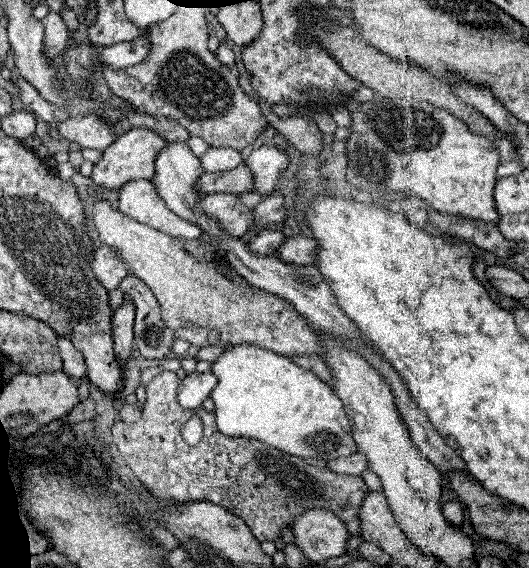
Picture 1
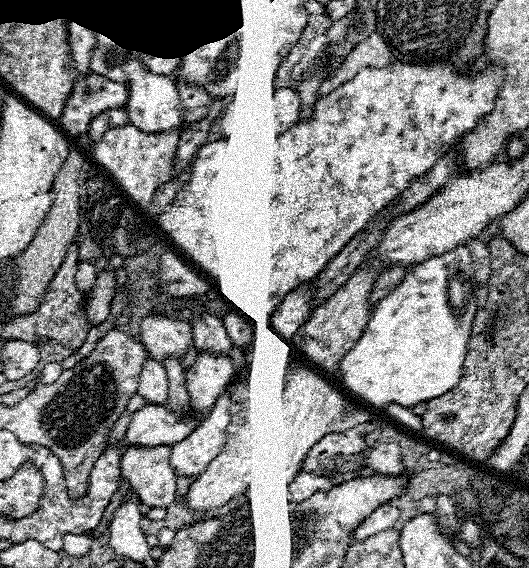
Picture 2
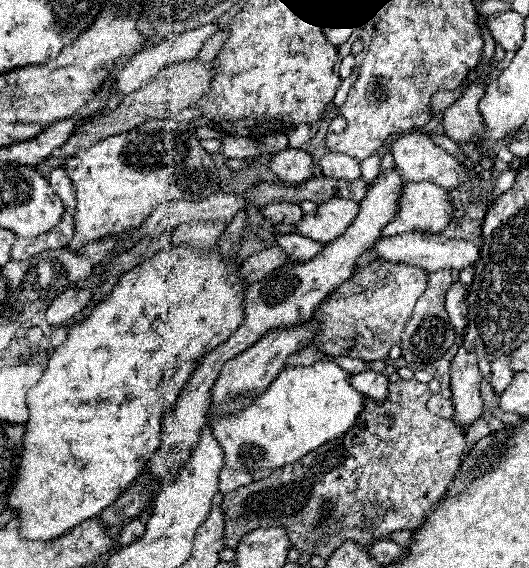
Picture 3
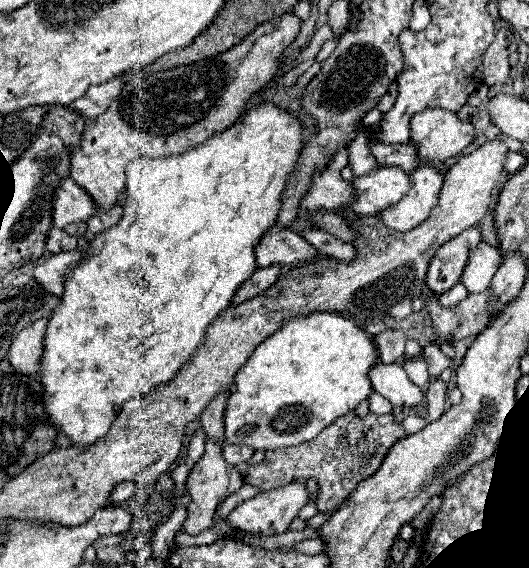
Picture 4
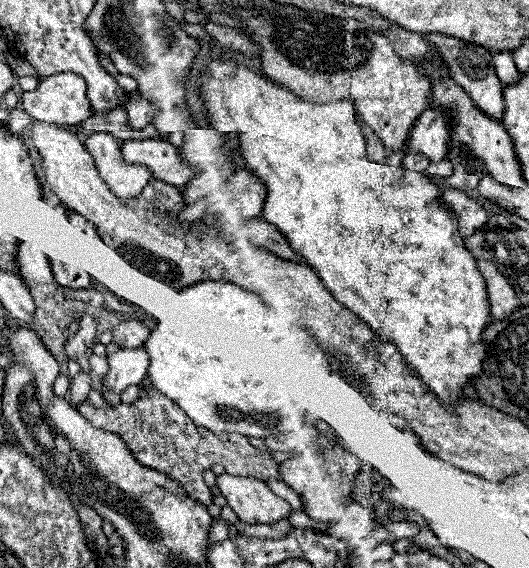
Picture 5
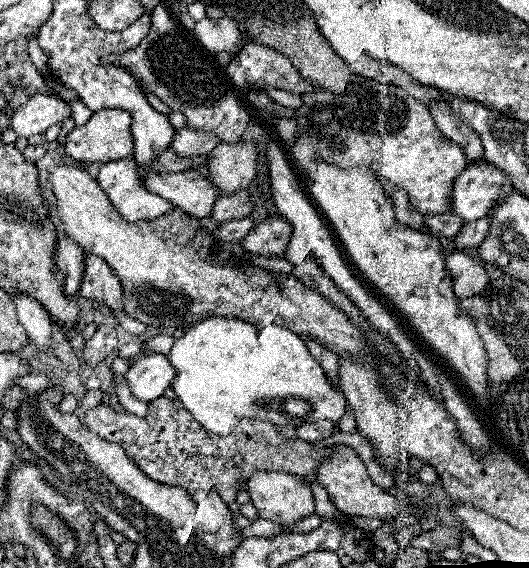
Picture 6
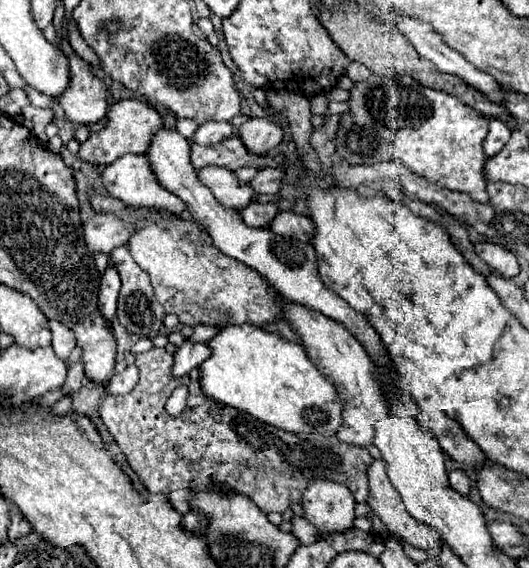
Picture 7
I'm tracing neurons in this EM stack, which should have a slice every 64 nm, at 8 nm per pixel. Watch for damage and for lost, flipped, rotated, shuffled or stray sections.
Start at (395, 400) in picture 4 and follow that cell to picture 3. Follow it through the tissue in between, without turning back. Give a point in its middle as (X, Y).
(372, 385)

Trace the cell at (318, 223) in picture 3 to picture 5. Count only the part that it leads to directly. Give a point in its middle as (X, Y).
(165, 163)

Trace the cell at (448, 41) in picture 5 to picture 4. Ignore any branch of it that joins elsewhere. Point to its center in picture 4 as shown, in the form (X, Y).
(17, 130)

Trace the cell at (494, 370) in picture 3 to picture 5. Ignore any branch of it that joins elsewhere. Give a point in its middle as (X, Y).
(16, 296)

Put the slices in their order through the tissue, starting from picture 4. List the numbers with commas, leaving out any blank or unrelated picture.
4, 5, 6, 2, 1, 7, 3

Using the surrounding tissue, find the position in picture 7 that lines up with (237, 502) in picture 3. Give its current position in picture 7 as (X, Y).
(356, 457)

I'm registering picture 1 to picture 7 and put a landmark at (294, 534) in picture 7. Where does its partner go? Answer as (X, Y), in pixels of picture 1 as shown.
(291, 565)

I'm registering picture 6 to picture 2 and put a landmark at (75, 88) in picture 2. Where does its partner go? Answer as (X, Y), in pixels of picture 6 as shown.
(507, 119)

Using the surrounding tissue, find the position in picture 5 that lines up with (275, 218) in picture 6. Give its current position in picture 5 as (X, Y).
(254, 171)

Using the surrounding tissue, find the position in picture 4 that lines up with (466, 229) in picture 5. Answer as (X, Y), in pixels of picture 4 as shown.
(54, 288)

